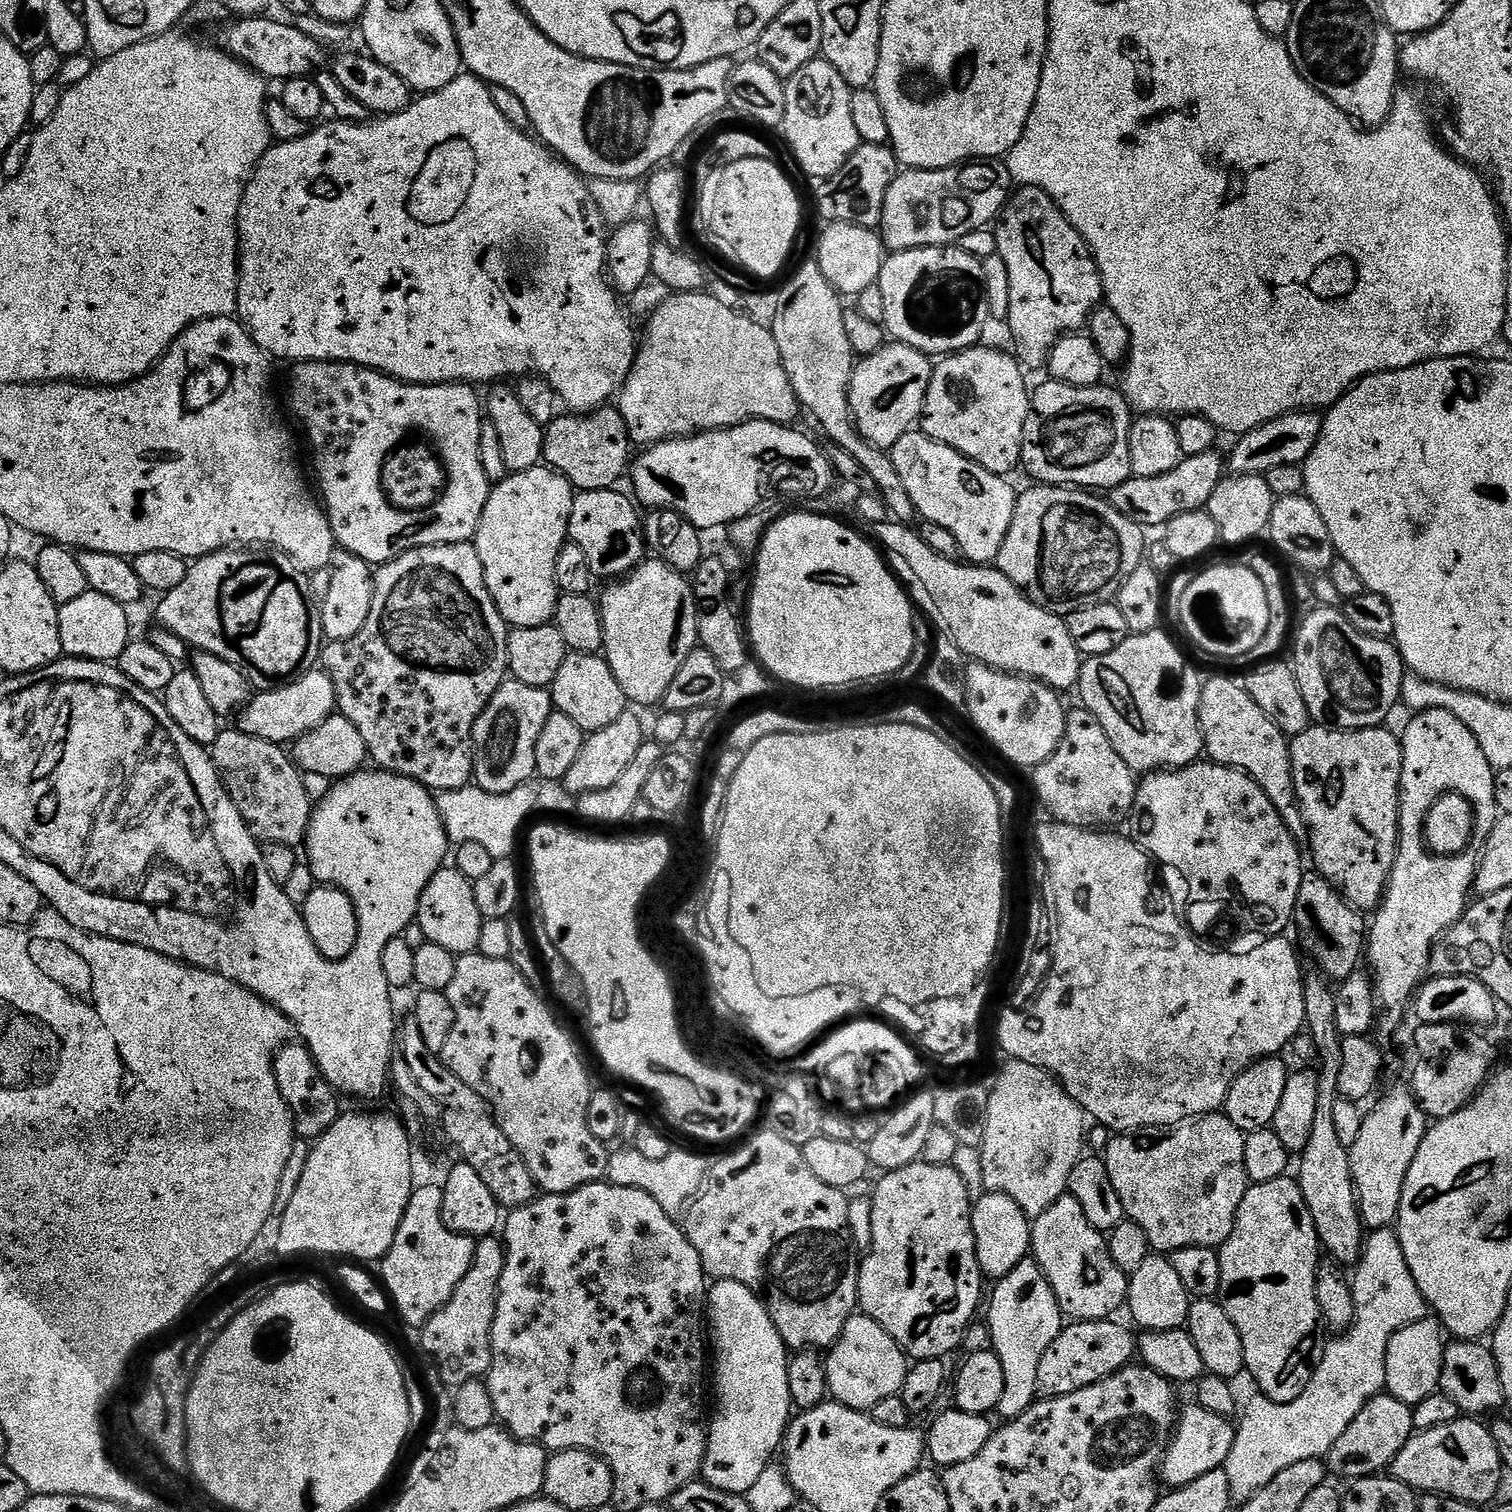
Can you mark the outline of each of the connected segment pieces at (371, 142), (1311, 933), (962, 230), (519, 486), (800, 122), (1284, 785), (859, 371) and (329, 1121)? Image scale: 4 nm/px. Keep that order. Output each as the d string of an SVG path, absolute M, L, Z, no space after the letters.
M461 74L446 85L442 90L431 94L424 94L415 102L409 104L406 110L402 110L397 116L381 116L371 122L363 124L349 124L347 122L331 122L332 124L321 123L321 128L313 127L302 138L294 142L285 144L276 142L269 148L268 152L260 160L249 180L246 190L242 194L242 206L238 210L238 234L240 235L240 281L236 291L236 311L241 324L248 329L252 340L263 352L267 352L269 357L280 360L292 360L291 362L303 362L306 360L341 360L343 364L361 364L364 368L372 368L376 372L384 372L387 376L392 376L396 380L402 380L405 384L470 384L481 386L480 384L495 385L497 382L508 382L511 376L515 378L536 377L544 380L550 385L562 401L569 413L587 414L595 412L596 409L605 407L608 400L617 395L624 386L624 379L630 374L632 363L636 361L638 351L638 332L632 329L633 317L626 311L621 297L615 288L612 287L607 275L608 267L608 237L610 228L604 220L603 211L599 209L598 202L589 192L589 181L581 176L576 169L565 164L559 159L555 152L549 150L539 139L533 138L527 131L515 128L494 106L492 88L479 80L477 76L471 74Z
M1308 874L1305 875L1304 881L1302 882L1302 886L1298 890L1298 902L1296 903L1296 914L1294 917L1294 924L1295 927L1300 927L1300 940L1299 943L1302 945L1304 943L1304 948L1306 951L1308 951L1308 956L1312 960L1316 960L1315 967L1319 969L1319 971L1323 972L1325 976L1328 977L1329 981L1332 982L1343 982L1345 980L1349 980L1355 974L1356 971L1361 967L1360 960L1362 964L1362 957L1365 955L1366 952L1366 920L1364 924L1364 920L1359 911L1357 909L1353 908L1351 904L1348 903L1347 900L1344 899L1343 896L1341 896L1340 891L1332 884L1330 881L1325 880L1323 876L1319 874Z
M974 160L956 164L952 168L913 168L904 170L886 192L886 206L882 208L880 237L889 253L905 252L911 248L942 248L955 245L963 236L979 228L987 228L1004 211L1014 185L1007 163L995 160Z
M547 466L511 473L489 491L474 543L482 558L486 586L512 628L542 626L555 617L554 566L568 540L573 495L572 483Z
M817 58L810 61L802 70L798 70L798 74L787 77L784 93L786 114L782 133L784 132L785 138L788 139L788 144L792 147L792 156L800 163L801 170L808 176L816 176L815 178L827 178L842 170L850 154L854 154L854 150L862 143L858 138L858 129L854 127L850 111L853 89L848 87L842 74L838 74L838 70L834 70L834 66L830 66L828 60Z
M1216 676L1213 680L1205 679L1203 685L1200 695L1200 729L1204 735L1207 755L1215 763L1225 764L1228 768L1239 768L1253 776L1280 811L1280 817L1284 819L1292 835L1303 837L1306 829L1292 781L1289 737L1264 713L1262 706L1258 706L1258 702L1250 698L1243 683L1236 681L1235 684L1228 676Z
M885 342L878 351L863 357L853 367L848 401L852 407L852 419L867 444L891 450L902 434L917 427L924 413L926 390L930 386L933 367L933 361L926 353L899 342Z
M303 1043L285 1044L272 1059L272 1065L274 1078L278 1078L278 1090L282 1090L282 1098L286 1098L286 1106L290 1106L297 1137L309 1142L316 1141L319 1136L326 1134L326 1130L330 1130L330 1126L334 1126L336 1119L341 1116L341 1097L336 1089L328 1085L318 1062Z

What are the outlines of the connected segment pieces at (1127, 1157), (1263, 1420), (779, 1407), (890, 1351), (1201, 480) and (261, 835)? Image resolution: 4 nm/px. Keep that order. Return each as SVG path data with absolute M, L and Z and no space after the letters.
M1212 1112L1208 1116L1197 1116L1185 1123L1175 1125L1159 1134L1116 1134L1111 1137L1108 1148L1102 1153L1102 1159L1106 1170L1110 1170L1110 1182L1114 1182L1114 1190L1118 1198L1122 1198L1124 1215L1132 1220L1146 1233L1149 1249L1156 1254L1171 1254L1189 1248L1190 1246L1202 1246L1203 1248L1219 1249L1230 1238L1234 1230L1234 1222L1238 1214L1238 1206L1242 1206L1242 1198L1250 1186L1246 1174L1246 1162L1244 1161L1244 1138L1245 1133L1230 1122L1230 1118L1220 1112Z
M1377 1228L1367 1233L1364 1241L1364 1250L1360 1253L1360 1261L1354 1265L1354 1271L1351 1273L1350 1279L1352 1282L1352 1293L1354 1294L1354 1322L1348 1327L1347 1332L1337 1335L1335 1338L1332 1338L1336 1340L1330 1341L1329 1344L1327 1341L1323 1345L1320 1360L1316 1364L1316 1369L1306 1386L1306 1390L1302 1390L1302 1394L1298 1398L1294 1398L1294 1402L1290 1402L1289 1404L1279 1404L1273 1400L1266 1399L1262 1394L1255 1394L1256 1396L1249 1398L1248 1405L1245 1408L1243 1405L1242 1411L1238 1416L1238 1423L1235 1425L1236 1437L1234 1438L1234 1446L1230 1450L1230 1454L1226 1458L1223 1467L1226 1478L1230 1482L1232 1495L1237 1501L1243 1502L1249 1500L1254 1493L1262 1490L1262 1486L1274 1482L1274 1478L1278 1478L1278 1474L1282 1474L1282 1470L1286 1470L1286 1466L1294 1466L1294 1462L1306 1462L1307 1460L1319 1460L1327 1457L1330 1446L1334 1446L1334 1442L1338 1442L1338 1438L1342 1438L1342 1433L1346 1431L1346 1426L1350 1426L1350 1422L1354 1422L1354 1418L1358 1418L1362 1406L1366 1406L1366 1402L1370 1402L1375 1396L1379 1396L1385 1391L1386 1348L1390 1343L1391 1336L1399 1328L1410 1326L1411 1323L1418 1322L1420 1319L1426 1319L1430 1316L1430 1309L1426 1298L1422 1298L1422 1290L1418 1290L1418 1282L1414 1282L1414 1274L1410 1274L1410 1266L1406 1266L1406 1254L1402 1254L1402 1242L1398 1239L1392 1228Z
M718 1280L709 1287L708 1298L706 1301L706 1324L710 1329L710 1348L716 1351L716 1409L712 1412L712 1421L707 1421L706 1431L708 1433L708 1441L706 1442L706 1450L704 1451L704 1467L702 1469L702 1480L710 1487L714 1487L719 1491L729 1492L731 1495L744 1496L750 1490L750 1486L754 1486L754 1482L758 1482L762 1470L766 1470L772 1463L772 1455L781 1451L784 1434L788 1430L790 1421L794 1416L794 1407L790 1396L789 1379L787 1378L788 1363L790 1359L790 1349L784 1343L782 1334L778 1334L778 1330L774 1326L774 1322L770 1318L768 1308L764 1305L764 1301L752 1292L746 1286L742 1286L742 1282L734 1282L733 1280Z
M853 1314L849 1318L838 1342L827 1349L824 1364L831 1399L847 1408L867 1413L871 1413L872 1408L885 1398L899 1396L909 1367L909 1357L905 1356L898 1342L894 1342L894 1338L890 1338L874 1318L863 1314Z
M1213 450L1207 452L1206 454L1194 454L1193 456L1185 456L1180 464L1174 470L1170 470L1170 474L1158 474L1158 478L1142 478L1141 476L1133 476L1132 479L1122 482L1117 488L1111 489L1110 492L1110 502L1116 507L1118 511L1126 518L1130 518L1135 524L1140 525L1141 528L1145 530L1151 530L1151 528L1156 528L1159 526L1167 526L1170 521L1175 518L1178 514L1186 514L1187 512L1199 512L1201 510L1207 509L1208 503L1210 502L1210 494L1214 494L1214 490L1220 485L1221 480L1224 479L1226 475L1226 460L1222 455L1219 456L1219 451Z
M236 726L225 727L210 745L216 773L220 775L220 781L224 783L234 806L238 806L238 814L242 814L252 837L264 844L299 849L308 835L314 800L308 797L305 777L296 767L295 759L284 752L287 751L281 745L254 738Z

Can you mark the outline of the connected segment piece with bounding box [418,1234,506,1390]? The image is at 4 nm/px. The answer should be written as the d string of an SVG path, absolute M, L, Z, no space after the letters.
M496 1234L479 1237L476 1240L474 1262L466 1278L462 1278L462 1282L458 1282L458 1290L450 1294L450 1302L446 1302L446 1306L442 1306L442 1310L435 1312L423 1328L419 1329L418 1336L420 1336L420 1344L424 1347L425 1354L436 1359L436 1364L440 1367L440 1380L444 1384L449 1384L449 1389L455 1390L466 1382L480 1380L488 1375L492 1365L492 1327L498 1302L498 1286L505 1266L506 1254L503 1239Z

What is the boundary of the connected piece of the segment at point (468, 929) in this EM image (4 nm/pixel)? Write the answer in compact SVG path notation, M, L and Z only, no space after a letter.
M455 866L439 868L434 878L430 878L426 890L422 890L416 911L415 923L422 930L425 941L450 950L458 958L466 956L476 951L484 922L484 915L478 910L478 902L474 902L473 881L466 879Z

